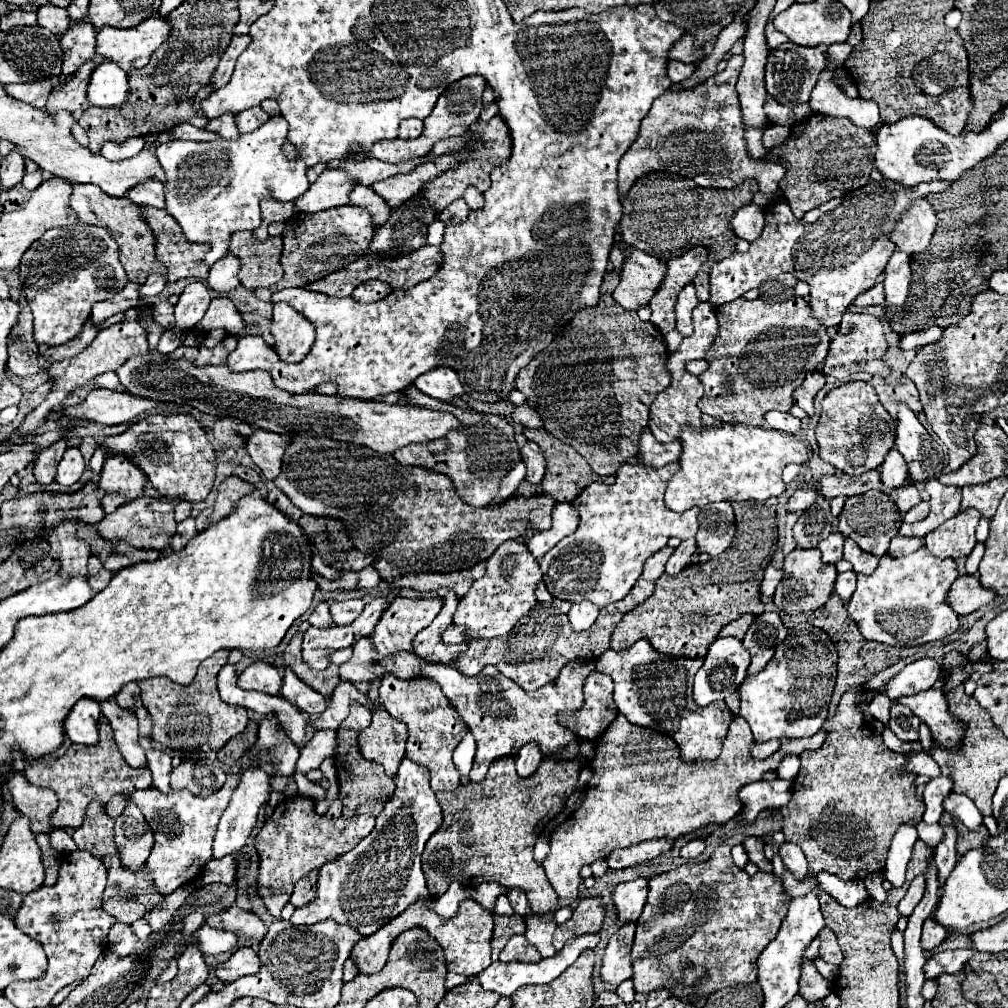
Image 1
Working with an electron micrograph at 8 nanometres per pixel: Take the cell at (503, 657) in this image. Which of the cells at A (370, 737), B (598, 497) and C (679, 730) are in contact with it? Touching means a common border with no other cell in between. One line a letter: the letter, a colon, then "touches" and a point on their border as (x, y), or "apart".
A: apart
B: touches (637, 579)
C: touches (600, 654)

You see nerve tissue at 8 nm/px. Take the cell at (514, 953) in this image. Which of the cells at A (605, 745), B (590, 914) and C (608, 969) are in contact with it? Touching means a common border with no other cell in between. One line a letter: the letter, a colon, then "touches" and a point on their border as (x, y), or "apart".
A: touches (533, 945)
B: apart
C: apart

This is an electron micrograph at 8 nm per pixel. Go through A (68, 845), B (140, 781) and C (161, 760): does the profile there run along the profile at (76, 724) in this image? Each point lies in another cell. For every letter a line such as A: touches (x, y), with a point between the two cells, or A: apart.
A: apart
B: touches (98, 735)
C: apart

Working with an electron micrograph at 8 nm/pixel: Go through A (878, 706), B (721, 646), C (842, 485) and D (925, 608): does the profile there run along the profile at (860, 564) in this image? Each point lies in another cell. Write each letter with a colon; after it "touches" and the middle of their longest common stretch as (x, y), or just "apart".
A: apart
B: apart
C: apart
D: touches (873, 571)

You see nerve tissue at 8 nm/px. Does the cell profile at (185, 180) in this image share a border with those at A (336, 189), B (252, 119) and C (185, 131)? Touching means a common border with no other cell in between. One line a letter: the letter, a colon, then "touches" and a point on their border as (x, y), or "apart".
A: touches (303, 193)
B: touches (257, 127)
C: touches (196, 140)

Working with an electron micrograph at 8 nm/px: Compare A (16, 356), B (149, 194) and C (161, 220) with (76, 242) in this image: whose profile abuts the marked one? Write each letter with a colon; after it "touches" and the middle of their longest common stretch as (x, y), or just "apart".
A: touches (32, 315)
B: apart
C: apart

